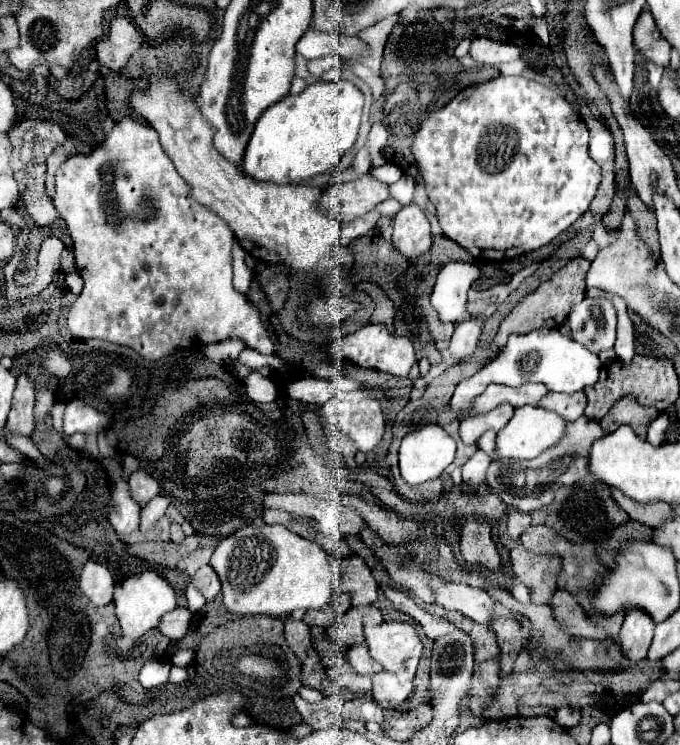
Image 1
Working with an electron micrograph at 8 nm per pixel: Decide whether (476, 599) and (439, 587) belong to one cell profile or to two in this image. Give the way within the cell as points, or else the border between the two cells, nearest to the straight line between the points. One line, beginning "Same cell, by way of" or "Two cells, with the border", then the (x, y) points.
Same cell, by way of (458, 595)

